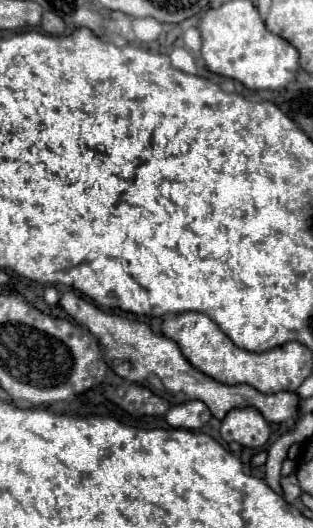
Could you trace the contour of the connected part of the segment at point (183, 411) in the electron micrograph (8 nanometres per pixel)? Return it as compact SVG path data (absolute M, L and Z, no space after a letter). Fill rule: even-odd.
M190 400L182 404L174 404L168 414L166 422L172 428L186 428L186 430L198 430L212 418L208 406L200 400Z

